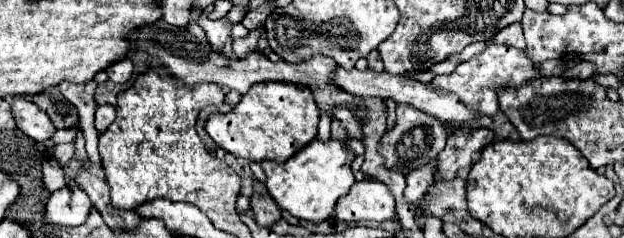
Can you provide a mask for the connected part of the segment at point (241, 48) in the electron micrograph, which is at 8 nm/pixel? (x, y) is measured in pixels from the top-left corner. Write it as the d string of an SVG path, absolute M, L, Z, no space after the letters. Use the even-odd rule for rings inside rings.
M250 31L248 37L244 39L234 39L232 43L232 49L234 49L234 55L236 57L246 57L246 53L252 53L256 49L256 43L260 39L260 33L262 31Z

